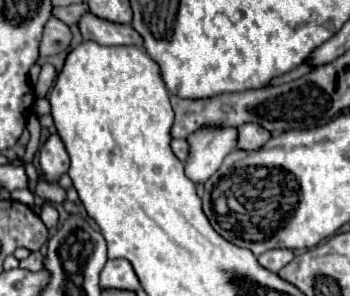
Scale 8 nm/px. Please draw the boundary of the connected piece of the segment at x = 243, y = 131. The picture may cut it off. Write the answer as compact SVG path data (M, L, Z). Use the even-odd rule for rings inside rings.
M247 122L239 126L239 148L241 150L257 150L271 138L271 132L255 122Z

